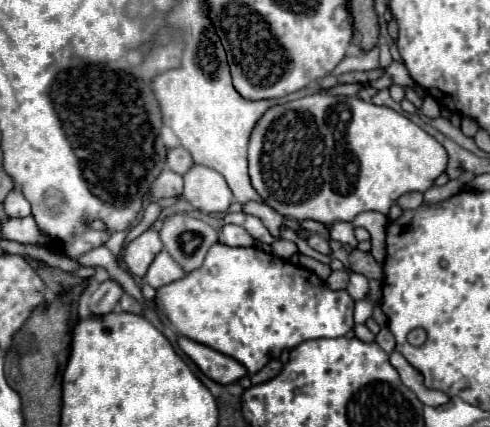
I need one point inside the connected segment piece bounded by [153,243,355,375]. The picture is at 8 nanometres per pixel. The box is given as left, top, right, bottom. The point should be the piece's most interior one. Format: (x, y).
(245, 303)

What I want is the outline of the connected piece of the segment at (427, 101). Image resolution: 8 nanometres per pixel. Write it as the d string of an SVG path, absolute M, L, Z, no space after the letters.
M427 95L427 97L423 99L423 105L421 105L421 113L423 113L425 117L431 117L431 119L435 119L435 117L441 117L439 105L437 105L437 101L435 101L431 95Z

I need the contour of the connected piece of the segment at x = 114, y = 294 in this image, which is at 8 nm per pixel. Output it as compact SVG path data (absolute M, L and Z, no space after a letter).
M105 281L101 283L93 295L91 295L91 301L89 301L89 311L91 311L91 317L103 317L103 313L111 313L121 297L123 289L115 283L115 281Z

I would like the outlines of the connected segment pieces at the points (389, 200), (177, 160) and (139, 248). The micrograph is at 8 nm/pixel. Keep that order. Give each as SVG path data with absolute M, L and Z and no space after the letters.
M307 95L271 107L255 125L249 141L249 177L255 191L283 217L315 219L323 223L353 221L363 211L387 215L389 207L405 193L425 193L447 169L445 147L405 115L377 107L359 97Z
M175 147L167 153L167 169L175 171L179 175L185 175L191 165L193 165L193 159L183 147Z
M145 231L137 239L133 239L129 245L125 245L121 259L127 265L127 271L135 277L143 277L153 261L153 257L163 249L163 243L159 239L157 231Z

